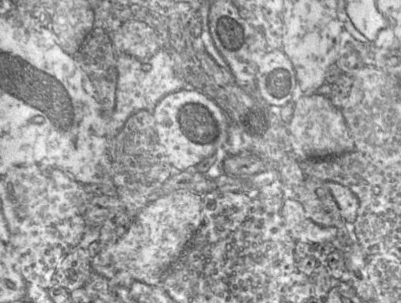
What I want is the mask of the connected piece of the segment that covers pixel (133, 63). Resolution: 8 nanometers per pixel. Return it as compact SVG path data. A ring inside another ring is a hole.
M164 48L146 60L118 53L116 102L110 120L110 138L117 136L133 113L143 109L152 112L161 98L185 87L186 82L174 72L171 56Z

